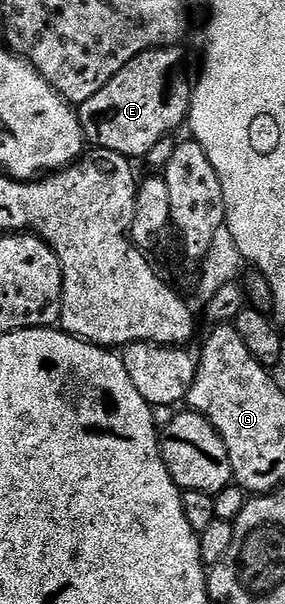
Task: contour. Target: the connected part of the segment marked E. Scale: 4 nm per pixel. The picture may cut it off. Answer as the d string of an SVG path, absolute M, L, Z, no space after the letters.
M183 46L155 47L144 51L134 61L130 61L121 71L114 73L94 97L90 97L84 103L79 104L78 114L80 124L84 130L85 140L104 151L113 151L116 157L127 157L136 161L139 155L148 155L171 131L185 126L188 109L192 106L193 80L188 80L188 55Z

